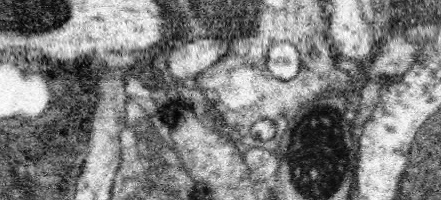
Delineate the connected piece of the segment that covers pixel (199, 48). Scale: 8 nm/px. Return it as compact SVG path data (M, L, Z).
M203 38L179 44L167 59L167 72L179 80L195 78L200 72L220 60L227 44L221 38Z

